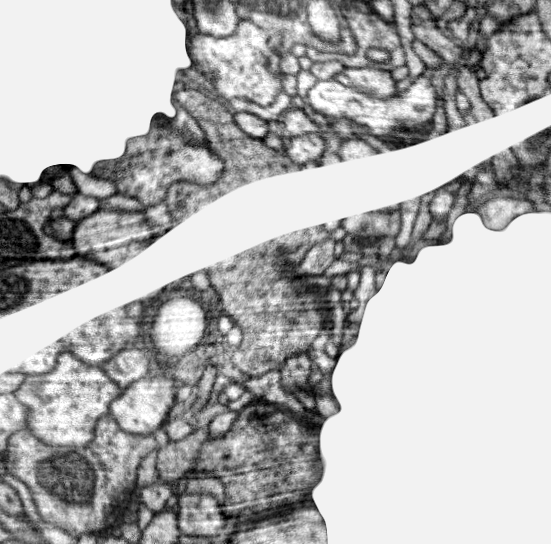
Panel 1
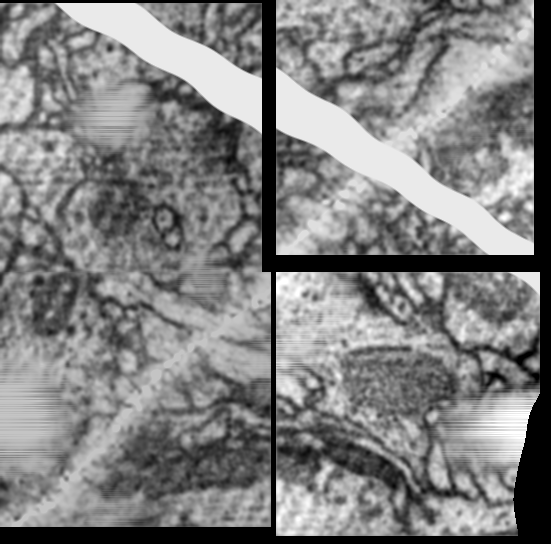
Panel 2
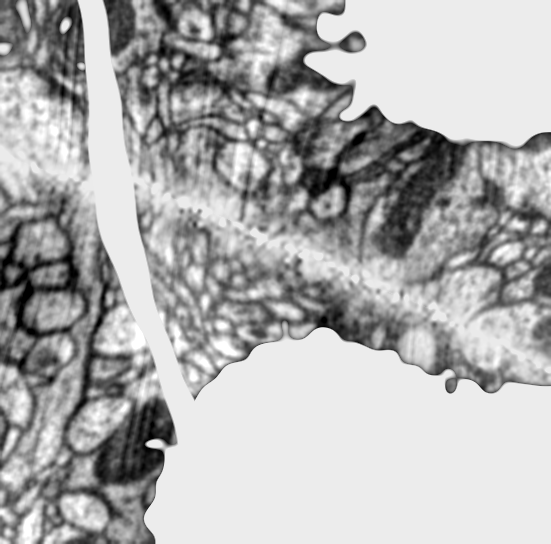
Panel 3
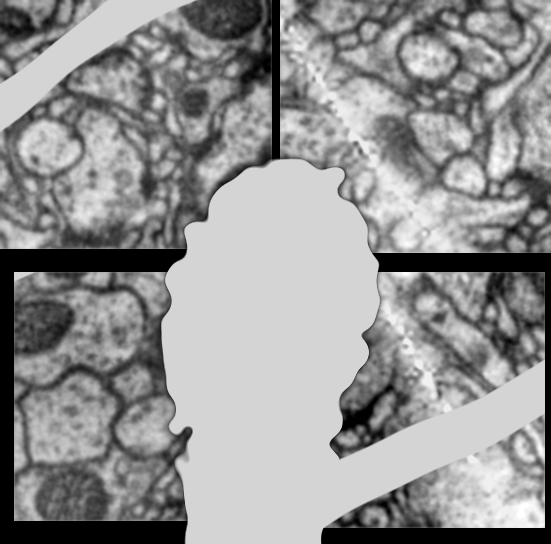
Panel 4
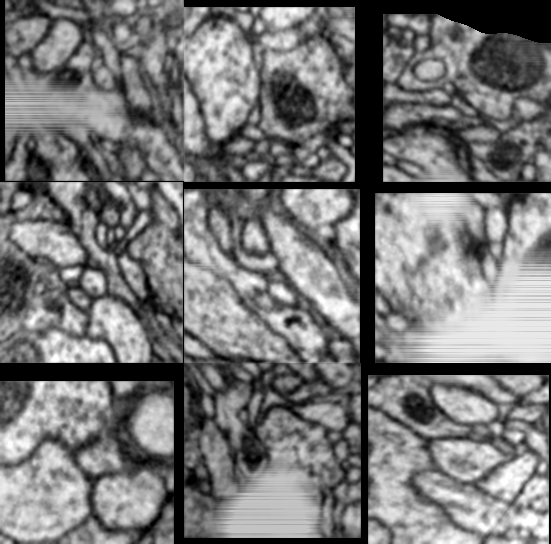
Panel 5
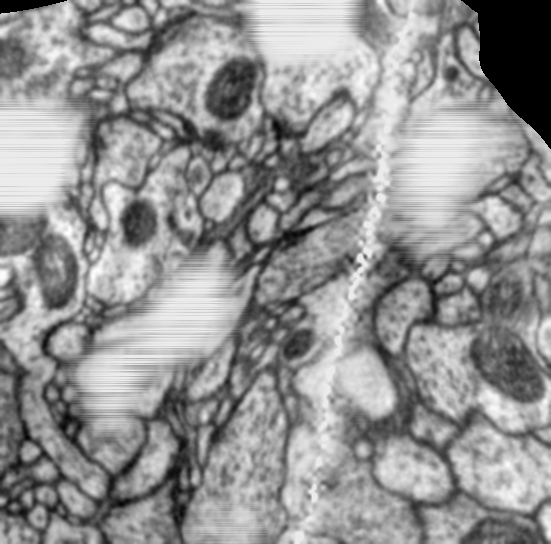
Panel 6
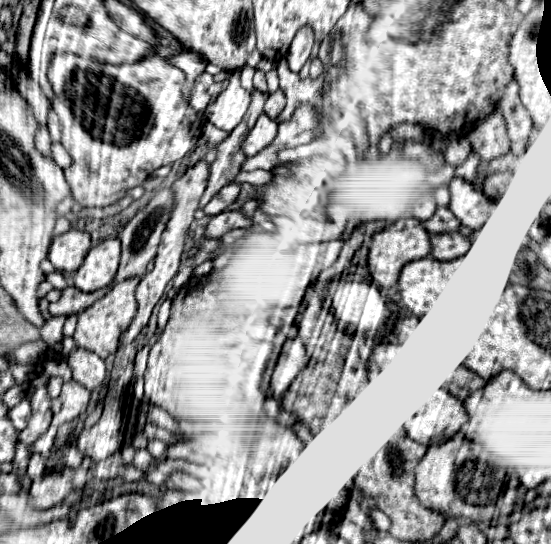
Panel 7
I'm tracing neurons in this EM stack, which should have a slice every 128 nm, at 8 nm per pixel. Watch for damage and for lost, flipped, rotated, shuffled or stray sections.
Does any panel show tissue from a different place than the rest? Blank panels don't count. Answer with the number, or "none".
2

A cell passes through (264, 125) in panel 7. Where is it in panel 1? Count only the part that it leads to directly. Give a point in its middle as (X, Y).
(252, 126)

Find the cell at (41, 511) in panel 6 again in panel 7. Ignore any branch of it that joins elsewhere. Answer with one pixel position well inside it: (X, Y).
(20, 414)

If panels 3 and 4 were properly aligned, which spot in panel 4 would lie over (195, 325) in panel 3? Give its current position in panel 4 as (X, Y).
(373, 48)

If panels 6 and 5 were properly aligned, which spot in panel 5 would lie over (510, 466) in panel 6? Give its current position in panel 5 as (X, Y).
(29, 500)

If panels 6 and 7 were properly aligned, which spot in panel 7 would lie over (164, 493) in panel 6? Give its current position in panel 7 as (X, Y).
(134, 355)

